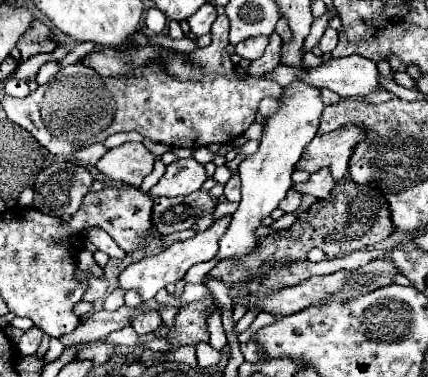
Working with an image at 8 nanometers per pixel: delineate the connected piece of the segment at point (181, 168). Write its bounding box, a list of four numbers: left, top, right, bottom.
[150,158,206,196]

